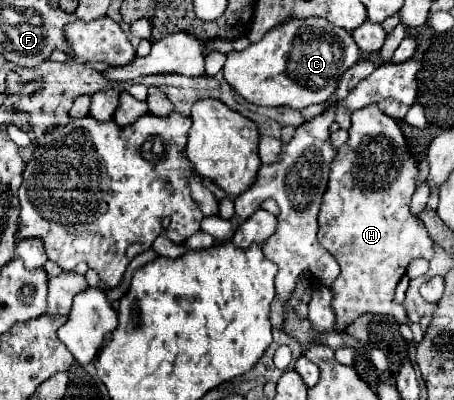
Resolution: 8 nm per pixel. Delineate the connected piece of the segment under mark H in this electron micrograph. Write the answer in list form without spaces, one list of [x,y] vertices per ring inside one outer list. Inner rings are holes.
[[[368,105],[352,113],[352,127],[348,133],[348,141],[338,149],[338,157],[332,163],[328,189],[324,193],[324,201],[318,215],[318,241],[336,257],[342,269],[340,277],[332,285],[332,309],[336,315],[336,331],[344,331],[352,321],[356,321],[364,313],[392,315],[402,323],[406,319],[406,309],[394,303],[394,289],[406,273],[406,267],[412,259],[432,259],[434,255],[434,243],[428,237],[424,223],[412,217],[408,209],[416,187],[414,179],[418,175],[418,163],[408,153],[408,145],[398,123],[392,117],[384,115],[378,109],[378,105]]]

